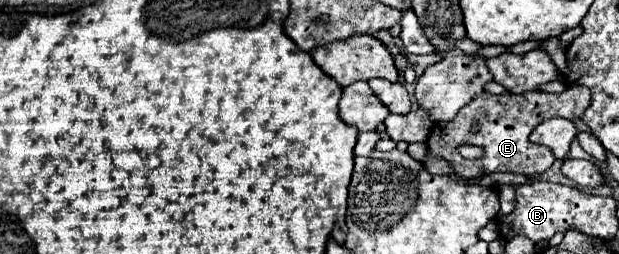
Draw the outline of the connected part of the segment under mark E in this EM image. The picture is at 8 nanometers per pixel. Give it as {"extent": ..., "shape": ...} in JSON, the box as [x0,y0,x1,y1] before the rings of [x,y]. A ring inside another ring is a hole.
{"extent":[427,87,591,179],"shape":[[[571,87],[565,93],[551,95],[543,91],[527,91],[523,95],[515,93],[503,93],[503,95],[493,95],[483,91],[483,95],[475,95],[467,107],[455,115],[453,121],[449,123],[435,123],[431,129],[431,135],[427,139],[427,147],[435,157],[443,157],[451,163],[457,175],[465,179],[481,177],[485,173],[493,171],[511,171],[511,173],[535,173],[541,175],[545,173],[555,157],[547,147],[537,147],[535,143],[529,141],[529,133],[545,119],[549,117],[569,117],[569,119],[579,119],[581,113],[591,105],[591,91],[587,87]],[[479,125],[479,129],[473,133],[471,129]],[[461,143],[471,143],[477,147],[483,147],[483,157],[481,159],[463,159],[457,155],[457,145]]]}

